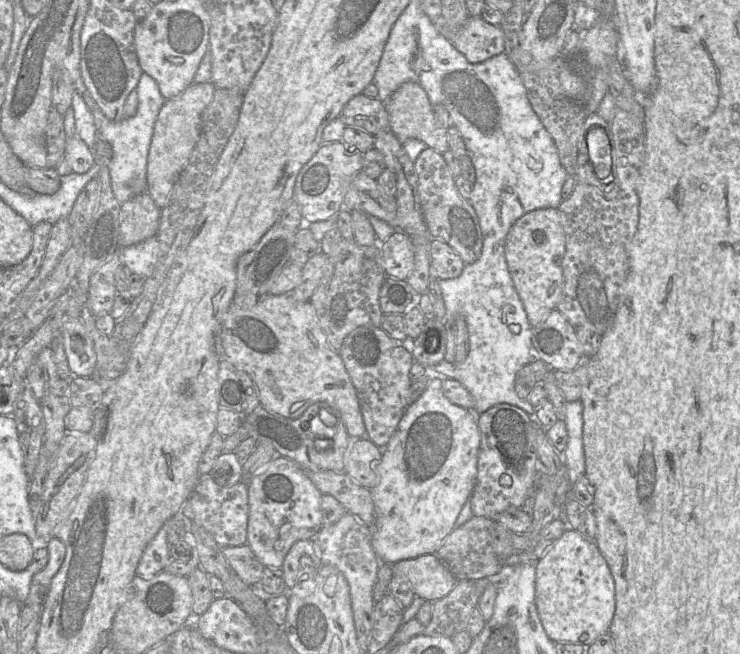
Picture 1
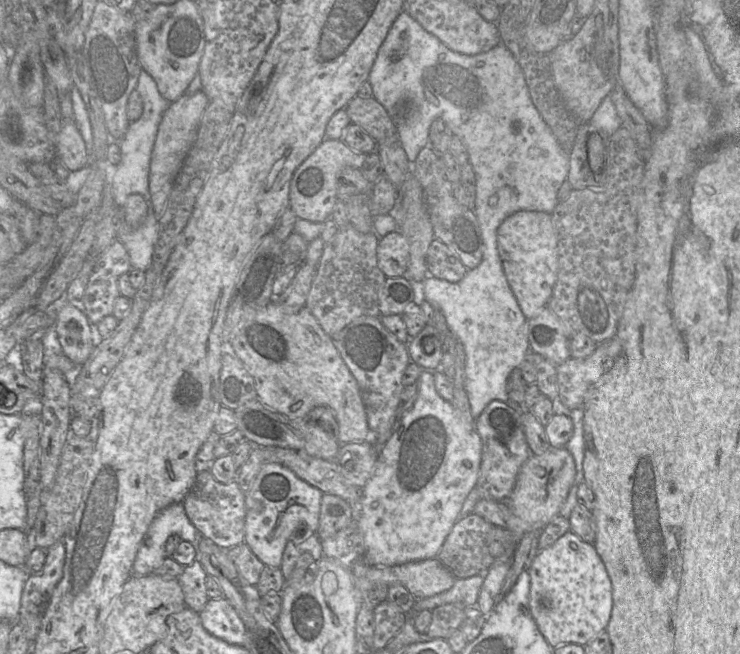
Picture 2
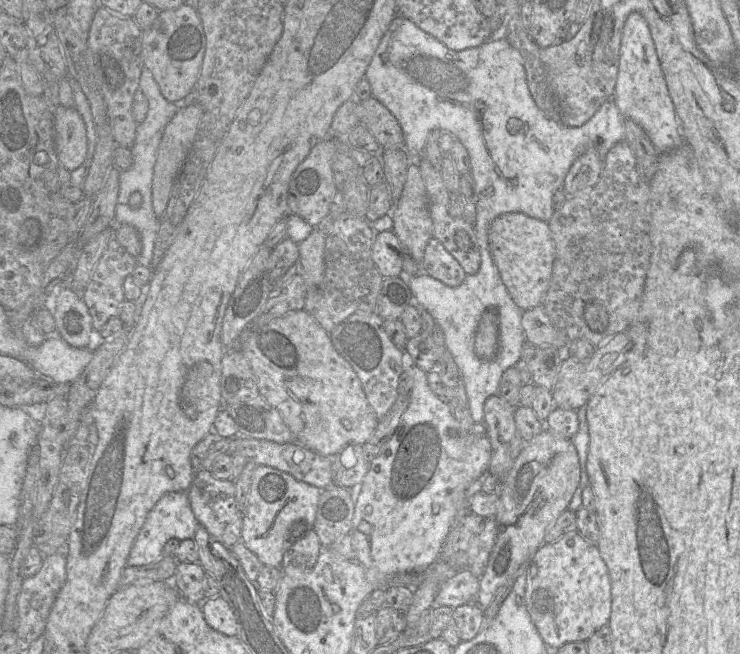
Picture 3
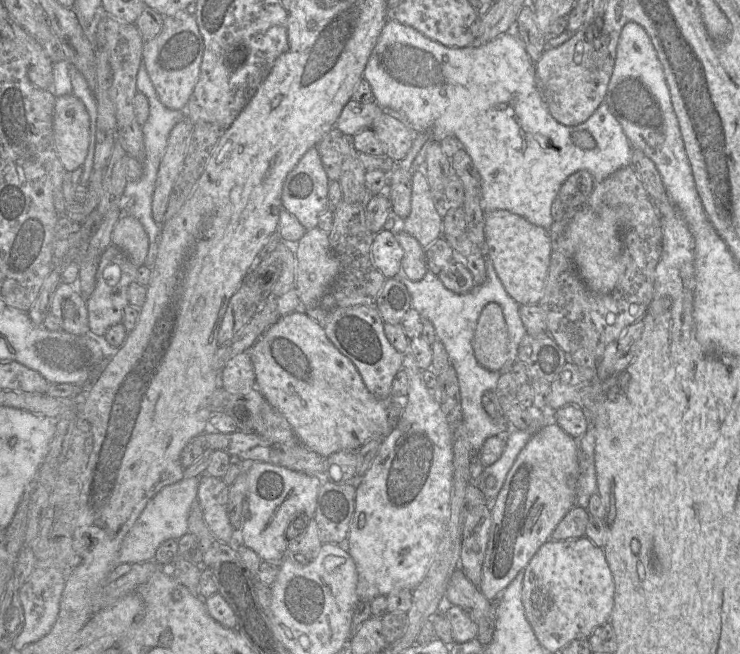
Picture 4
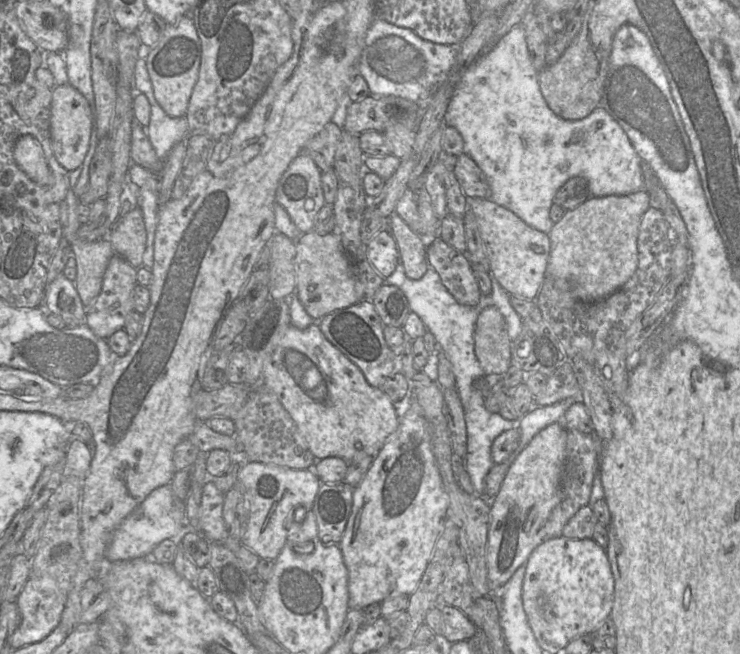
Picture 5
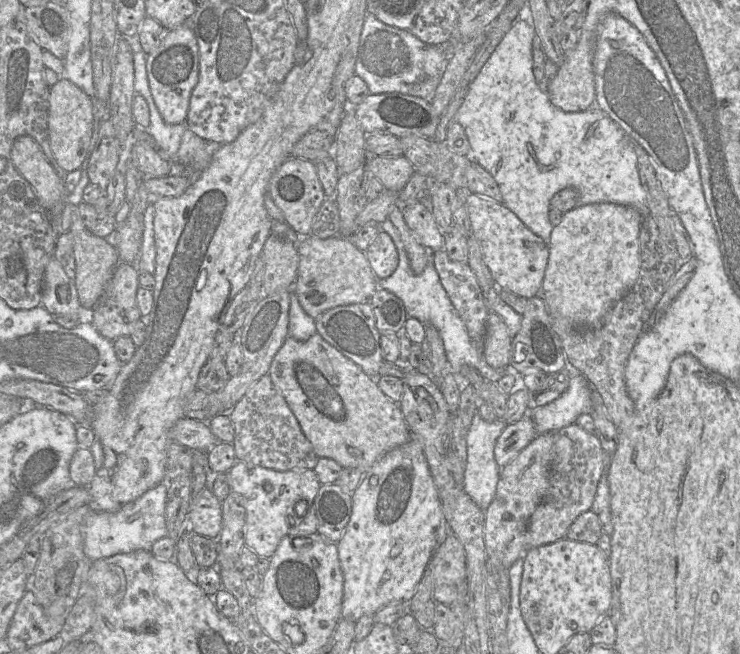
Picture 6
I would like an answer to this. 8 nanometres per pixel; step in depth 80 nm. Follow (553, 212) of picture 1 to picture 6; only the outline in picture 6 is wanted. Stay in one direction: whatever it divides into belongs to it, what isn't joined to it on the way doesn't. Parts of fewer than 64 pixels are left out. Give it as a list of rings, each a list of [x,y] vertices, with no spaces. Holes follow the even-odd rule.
[[[470,192],[464,193],[472,233],[479,242],[496,287],[527,299],[541,295],[549,258],[549,245],[533,233],[502,202]]]

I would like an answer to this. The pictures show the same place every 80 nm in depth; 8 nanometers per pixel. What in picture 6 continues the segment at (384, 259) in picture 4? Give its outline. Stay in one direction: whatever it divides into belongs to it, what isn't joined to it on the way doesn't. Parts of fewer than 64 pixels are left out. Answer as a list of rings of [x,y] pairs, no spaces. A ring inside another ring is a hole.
[[[382,229],[364,253],[378,280],[391,276],[398,267],[399,255],[395,243]]]

